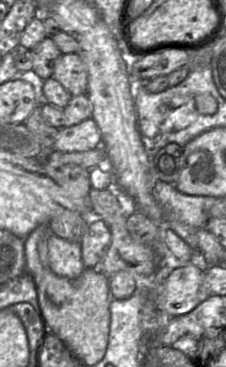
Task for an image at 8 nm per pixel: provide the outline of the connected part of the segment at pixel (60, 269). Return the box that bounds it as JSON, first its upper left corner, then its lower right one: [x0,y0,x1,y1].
[48,234,85,279]

